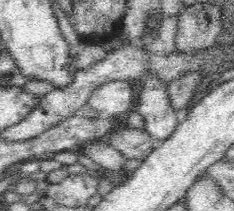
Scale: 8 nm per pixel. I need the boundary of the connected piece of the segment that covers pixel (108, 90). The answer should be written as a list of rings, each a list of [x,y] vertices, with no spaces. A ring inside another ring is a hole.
[[[126,81],[103,83],[92,91],[88,99],[89,107],[109,118],[134,111],[136,102],[131,86],[132,83]]]

